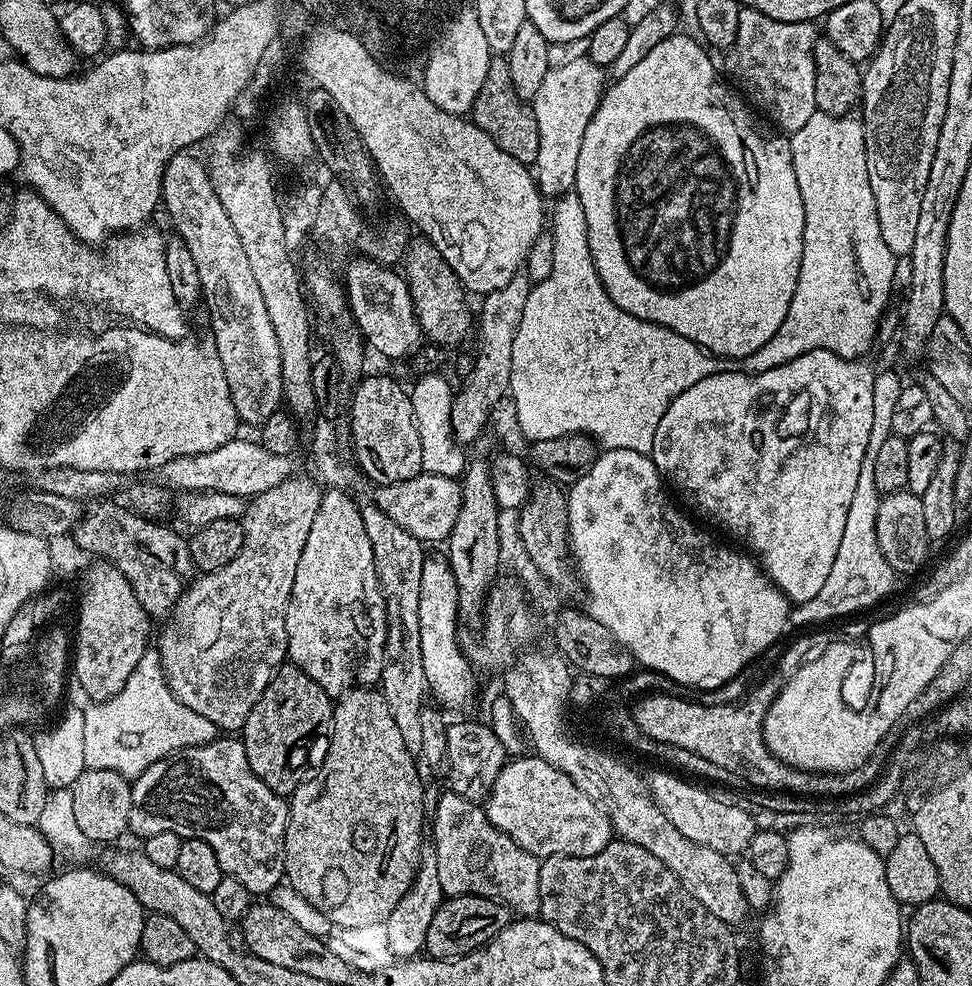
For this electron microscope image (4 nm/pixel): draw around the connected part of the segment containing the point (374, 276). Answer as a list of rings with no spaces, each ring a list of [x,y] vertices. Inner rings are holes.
[[[354,258],[347,264],[344,276],[345,280],[342,282],[349,312],[352,315],[355,327],[371,351],[374,349],[380,355],[396,360],[406,357],[417,348],[419,343],[421,344],[423,332],[413,312],[413,302],[410,298],[408,284],[401,273],[397,271],[394,273],[368,258]]]

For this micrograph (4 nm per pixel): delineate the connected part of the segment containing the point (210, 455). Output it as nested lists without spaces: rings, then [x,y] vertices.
[[[237,438],[226,442],[226,446],[218,446],[218,450],[210,450],[206,454],[183,456],[166,462],[161,468],[155,469],[155,483],[173,493],[178,492],[177,494],[221,492],[245,498],[257,496],[266,490],[274,490],[274,486],[278,486],[283,480],[293,475],[293,457],[270,454],[263,444],[255,439],[252,440]]]

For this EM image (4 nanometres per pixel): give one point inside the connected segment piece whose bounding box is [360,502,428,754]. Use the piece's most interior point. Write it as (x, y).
(398, 557)

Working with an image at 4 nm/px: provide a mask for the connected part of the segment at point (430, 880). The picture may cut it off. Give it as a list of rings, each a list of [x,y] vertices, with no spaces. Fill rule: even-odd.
[[[425,824],[422,828],[422,846],[419,848],[419,866],[415,872],[414,882],[391,914],[384,920],[386,944],[393,959],[415,959],[424,949],[427,927],[438,912],[438,907],[446,897],[439,881],[437,846],[433,840],[433,828]]]

